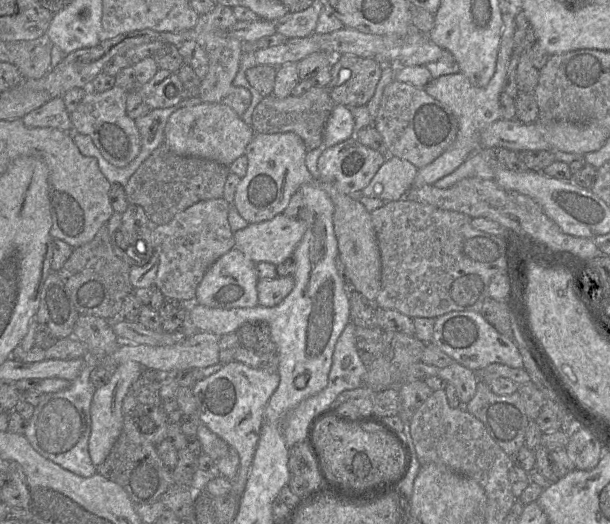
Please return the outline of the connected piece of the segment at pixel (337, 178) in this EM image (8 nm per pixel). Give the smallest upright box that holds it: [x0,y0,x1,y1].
[317,135,385,194]

